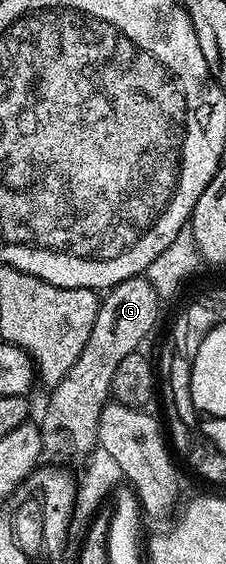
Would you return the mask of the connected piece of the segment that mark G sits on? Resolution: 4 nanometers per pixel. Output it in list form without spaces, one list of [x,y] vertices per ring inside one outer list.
[[[146,277],[121,281],[102,296],[99,312],[93,321],[93,333],[81,349],[81,357],[69,369],[69,373],[54,384],[47,412],[41,418],[43,455],[52,464],[68,465],[74,459],[86,460],[99,441],[99,418],[109,402],[111,381],[118,365],[129,354],[140,350],[139,342],[150,333],[159,319],[159,294]]]

